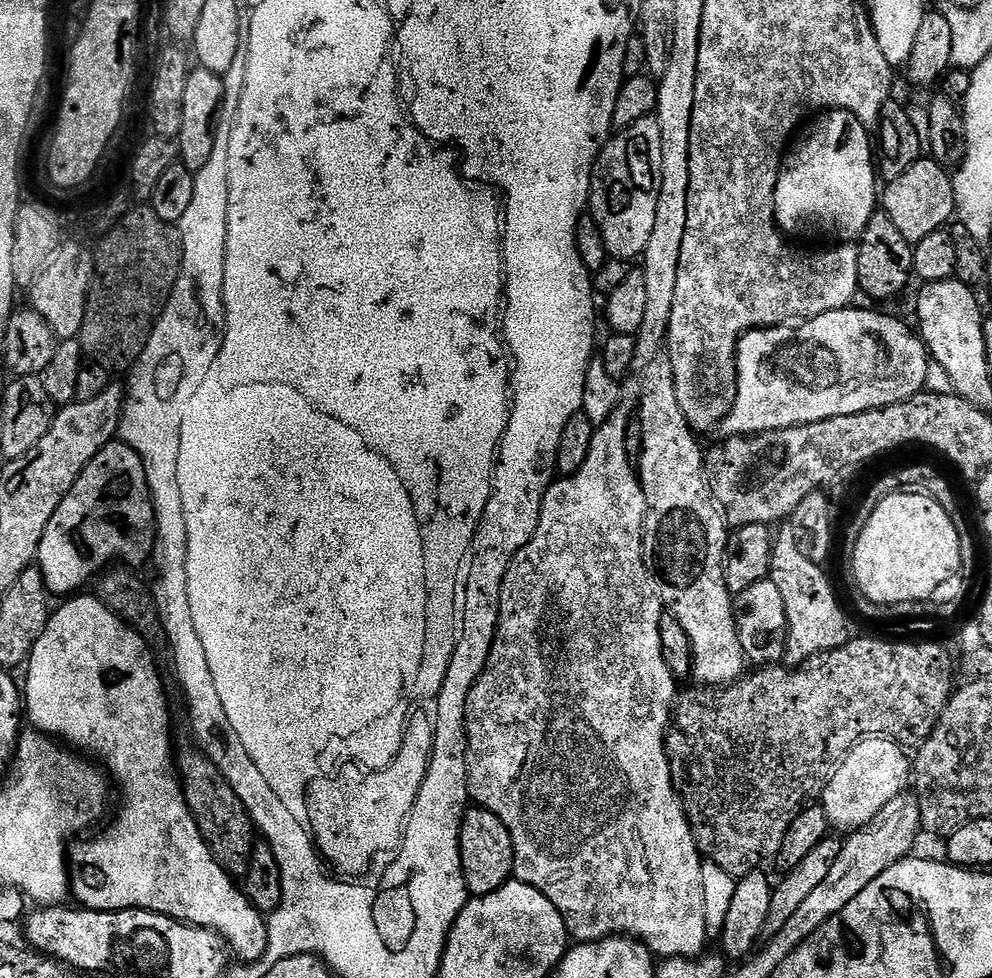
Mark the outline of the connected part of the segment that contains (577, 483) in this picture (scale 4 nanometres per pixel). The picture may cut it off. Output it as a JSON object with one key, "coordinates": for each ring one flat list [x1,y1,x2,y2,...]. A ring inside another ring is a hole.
{"coordinates":[[624,398,616,409,600,427,597,427,592,434,590,442,590,454,586,454,586,462,572,476,560,476,553,480,551,486,546,490,545,500,542,502,541,518,538,522,538,530,534,530,534,538,518,550,518,554,510,562,506,570,506,578,502,582,502,594,500,595,500,617,496,627,496,640,492,643,490,657,487,658,486,670,478,678,474,690,470,690,470,698,466,702,466,734,467,734,467,756,466,756,466,776,469,799,477,806,490,810,495,817,506,826,512,835,512,845,514,846,514,866,512,874,515,879,520,880,526,886,534,886,550,902,554,902,554,910,562,914,564,925,569,937,573,941,581,944,590,944,607,940,609,938,635,938,643,944,649,952,660,958,696,958,705,951,704,944,709,943,706,934,706,897,702,895,702,870,704,864,700,855,699,848,696,847,696,839,692,834,692,827,688,824,688,815,684,813,684,806,680,796,676,793,676,788,672,784,672,771,668,762,668,751,666,749,666,737,672,722,674,705,678,699,678,680,672,675,666,666,666,660,662,654,662,634,660,633,660,623,665,614,664,604,656,592,656,582,652,578,652,573,644,564,644,519,648,513,644,488,640,484,640,477,634,467,634,460,628,457,628,423,634,420,634,404,628,398]]}

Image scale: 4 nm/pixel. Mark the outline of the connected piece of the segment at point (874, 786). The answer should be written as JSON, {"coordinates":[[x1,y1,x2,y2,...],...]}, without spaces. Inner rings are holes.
{"coordinates":[[865,738,855,744,822,793,829,825,855,830,870,823,886,802,894,802,910,784,910,756,895,740]]}

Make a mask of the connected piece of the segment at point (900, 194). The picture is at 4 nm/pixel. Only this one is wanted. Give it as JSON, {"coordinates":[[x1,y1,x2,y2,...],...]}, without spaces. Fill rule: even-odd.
{"coordinates":[[931,158,916,160,914,166,910,166,910,170,906,170,906,174,902,174,902,178,887,181,885,188,888,189,885,192,883,189,882,192,882,210,888,215,890,222,894,222,894,226,898,226,902,238,906,238,913,246,922,238,930,238,930,234,941,231,947,225,944,223,956,216,956,199,949,169]]}

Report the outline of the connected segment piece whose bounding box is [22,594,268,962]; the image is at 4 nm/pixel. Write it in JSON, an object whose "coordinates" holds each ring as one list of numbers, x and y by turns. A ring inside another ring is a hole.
{"coordinates":[[76,594,71,598,65,599,61,603,64,605,57,612,55,609,49,615,46,630,42,630,34,650,28,656,26,665,28,681,22,684,22,700,26,705,26,716,32,719,31,727,53,738,63,738,73,749,83,750,85,753,97,752,104,759,105,765,103,764,103,767,107,769,110,776,110,771,112,771,113,777,111,776,111,779,113,781,115,781,114,779,120,780,125,794,128,795,128,801,125,802,124,809,120,812,116,828,106,833,105,836,98,837,93,844,77,843,71,849,71,895,75,898,77,896,80,899,77,901,93,912,120,912,123,908,135,908,145,912,156,912,159,915,181,920,185,924,196,925,199,928,211,929,223,937,229,949,234,953,235,959,236,956,240,959,237,961,251,962,253,960,261,960,266,954,266,946,268,945,268,925,265,913,260,912,248,901,248,897,238,887,237,881,229,876,222,865,216,861,214,854,208,849,208,843,202,838,202,834,198,830,198,822,192,817,192,812,188,809,186,801,184,801,184,789,178,779,177,769,174,767,174,752,172,756,172,720,168,717,168,700,164,697,164,684,160,681,160,672,156,669,155,658,152,657,153,649,147,640,140,637,119,616,114,615,103,602,96,599,95,595,84,595]]}

